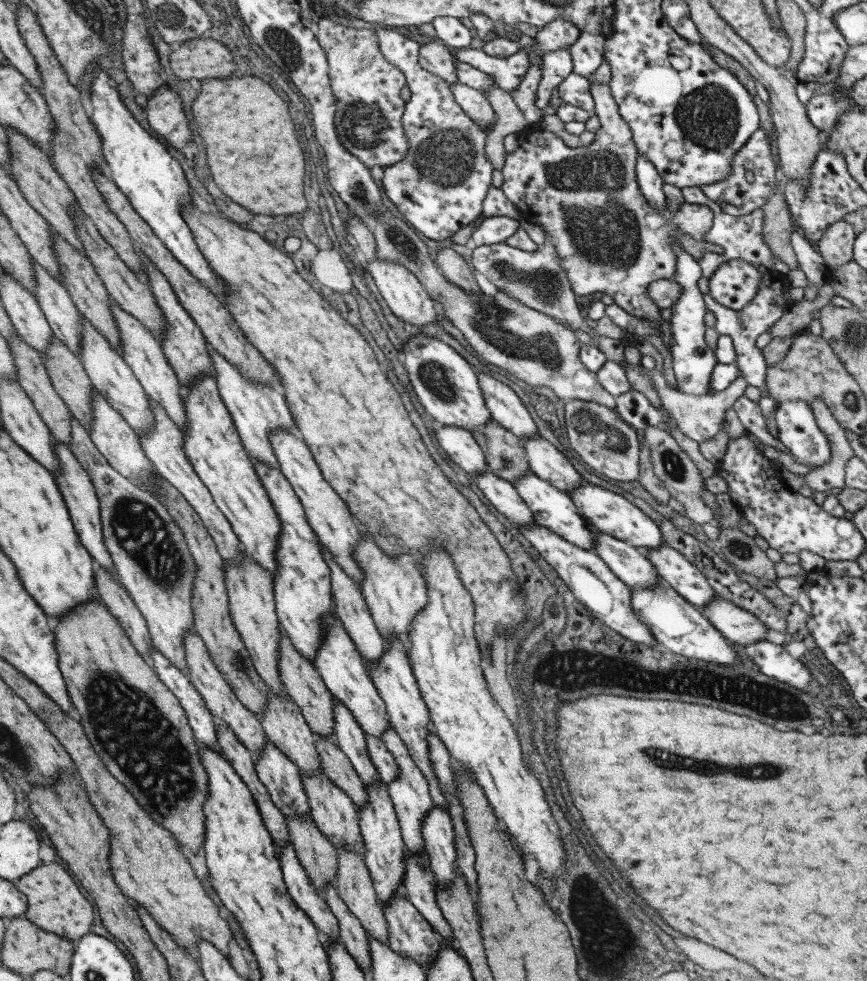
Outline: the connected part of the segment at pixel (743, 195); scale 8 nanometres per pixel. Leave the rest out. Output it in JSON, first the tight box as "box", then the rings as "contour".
{"box":[702,128,778,216],"contour":[[[759,128],[746,144],[733,156],[732,174],[718,182],[718,184],[710,184],[710,186],[702,186],[702,192],[710,197],[710,200],[718,203],[726,214],[732,216],[742,216],[750,214],[753,210],[761,208],[767,201],[767,198],[773,193],[776,187],[776,171],[778,163],[772,161],[772,153],[770,153],[770,142],[765,129]]]}

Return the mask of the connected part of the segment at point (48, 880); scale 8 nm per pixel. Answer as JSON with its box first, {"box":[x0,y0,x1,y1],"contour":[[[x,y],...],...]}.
{"box":[15,863,94,940],"contour":[[[41,863],[36,869],[15,883],[16,888],[26,895],[28,906],[26,918],[46,932],[76,940],[90,932],[94,922],[94,908],[72,881],[70,873],[58,863]]]}

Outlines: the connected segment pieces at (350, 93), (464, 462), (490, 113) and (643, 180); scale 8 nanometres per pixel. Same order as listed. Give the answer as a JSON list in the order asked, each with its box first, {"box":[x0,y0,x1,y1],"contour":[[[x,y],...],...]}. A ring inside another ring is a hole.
[{"box":[315,18,409,169],"contour":[[[323,18],[315,25],[315,32],[328,59],[332,95],[338,100],[334,116],[338,140],[369,169],[400,162],[409,151],[402,122],[405,103],[400,96],[405,86],[404,73],[384,59],[374,30],[357,30]]]},{"box":[436,425,488,478],"contour":[[[438,425],[436,440],[460,469],[470,473],[472,478],[488,471],[484,452],[478,446],[469,430],[450,425]]]},{"box":[453,84,497,128],"contour":[[[458,84],[453,100],[471,120],[479,124],[479,128],[489,128],[497,118],[487,98],[475,88]]]},{"box":[635,154,666,211],"contour":[[[639,154],[635,164],[635,174],[638,187],[650,201],[650,204],[654,205],[659,211],[666,209],[666,199],[662,191],[665,183],[660,178],[660,174],[656,172],[654,163],[650,162],[648,157]]]}]

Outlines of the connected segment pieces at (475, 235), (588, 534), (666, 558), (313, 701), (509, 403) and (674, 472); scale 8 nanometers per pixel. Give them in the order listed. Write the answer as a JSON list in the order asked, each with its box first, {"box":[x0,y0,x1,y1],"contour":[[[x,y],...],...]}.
[{"box":[471,216,520,246],"contour":[[[509,216],[486,217],[472,233],[471,246],[482,246],[505,242],[520,226],[520,220]]]},{"box":[513,472,598,552],"contour":[[[532,472],[520,475],[513,482],[513,485],[519,492],[520,498],[523,498],[528,508],[530,508],[536,525],[548,528],[552,533],[558,534],[560,538],[564,538],[566,542],[570,542],[578,548],[594,552],[594,534],[598,530],[586,518],[582,517],[568,493],[558,490],[547,480],[538,478]]]},{"box":[643,547,718,609],"contour":[[[668,547],[650,548],[643,550],[644,556],[653,563],[657,574],[683,596],[690,604],[702,609],[712,599],[718,598],[708,580],[680,552]]]},{"box":[278,632,335,739],"contour":[[[282,632],[281,639],[278,643],[278,652],[280,657],[280,660],[278,660],[280,680],[283,682],[287,694],[299,706],[305,721],[313,730],[314,734],[318,733],[321,737],[335,739],[333,694],[326,688],[319,672],[310,664],[308,658],[302,658],[302,654],[295,649],[291,638],[284,632]]]},{"box":[477,372,538,439],"contour":[[[477,372],[478,382],[491,418],[519,439],[538,433],[536,422],[516,392],[497,378]]]},{"box":[641,426,718,526],"contour":[[[649,426],[641,433],[647,447],[650,449],[652,459],[652,470],[654,474],[663,482],[672,498],[678,500],[684,506],[684,516],[690,518],[692,523],[701,526],[706,524],[718,525],[714,519],[714,510],[708,507],[700,494],[705,489],[705,480],[700,474],[695,462],[686,454],[677,443],[677,440],[668,432]]]}]

